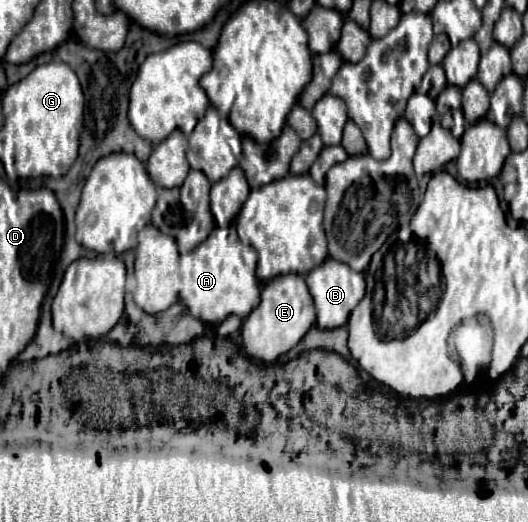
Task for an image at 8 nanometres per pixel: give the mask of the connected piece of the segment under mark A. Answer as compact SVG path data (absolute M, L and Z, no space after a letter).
M214 228L202 244L180 256L180 300L188 312L208 324L220 324L230 314L246 318L260 300L260 286L254 274L256 256L256 250L238 238L236 228Z

